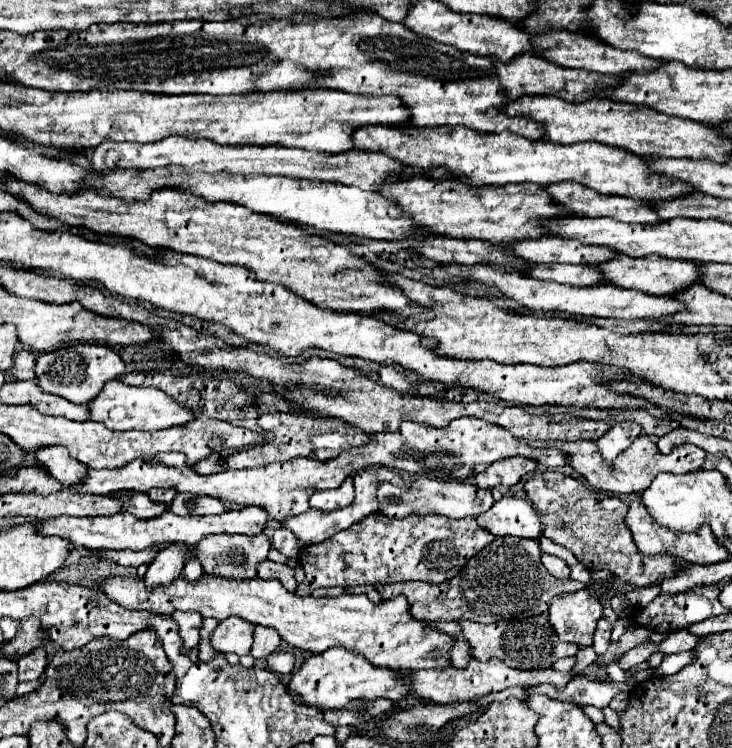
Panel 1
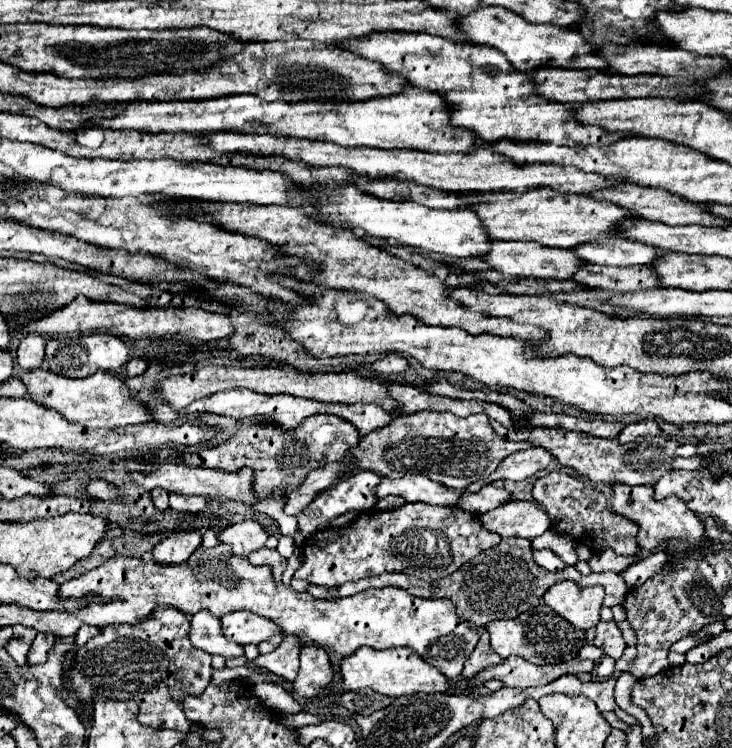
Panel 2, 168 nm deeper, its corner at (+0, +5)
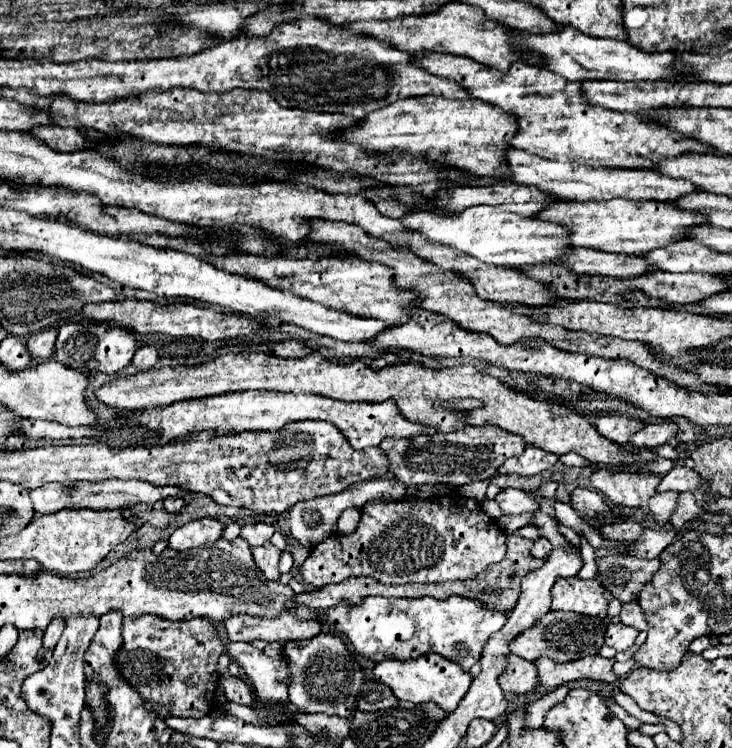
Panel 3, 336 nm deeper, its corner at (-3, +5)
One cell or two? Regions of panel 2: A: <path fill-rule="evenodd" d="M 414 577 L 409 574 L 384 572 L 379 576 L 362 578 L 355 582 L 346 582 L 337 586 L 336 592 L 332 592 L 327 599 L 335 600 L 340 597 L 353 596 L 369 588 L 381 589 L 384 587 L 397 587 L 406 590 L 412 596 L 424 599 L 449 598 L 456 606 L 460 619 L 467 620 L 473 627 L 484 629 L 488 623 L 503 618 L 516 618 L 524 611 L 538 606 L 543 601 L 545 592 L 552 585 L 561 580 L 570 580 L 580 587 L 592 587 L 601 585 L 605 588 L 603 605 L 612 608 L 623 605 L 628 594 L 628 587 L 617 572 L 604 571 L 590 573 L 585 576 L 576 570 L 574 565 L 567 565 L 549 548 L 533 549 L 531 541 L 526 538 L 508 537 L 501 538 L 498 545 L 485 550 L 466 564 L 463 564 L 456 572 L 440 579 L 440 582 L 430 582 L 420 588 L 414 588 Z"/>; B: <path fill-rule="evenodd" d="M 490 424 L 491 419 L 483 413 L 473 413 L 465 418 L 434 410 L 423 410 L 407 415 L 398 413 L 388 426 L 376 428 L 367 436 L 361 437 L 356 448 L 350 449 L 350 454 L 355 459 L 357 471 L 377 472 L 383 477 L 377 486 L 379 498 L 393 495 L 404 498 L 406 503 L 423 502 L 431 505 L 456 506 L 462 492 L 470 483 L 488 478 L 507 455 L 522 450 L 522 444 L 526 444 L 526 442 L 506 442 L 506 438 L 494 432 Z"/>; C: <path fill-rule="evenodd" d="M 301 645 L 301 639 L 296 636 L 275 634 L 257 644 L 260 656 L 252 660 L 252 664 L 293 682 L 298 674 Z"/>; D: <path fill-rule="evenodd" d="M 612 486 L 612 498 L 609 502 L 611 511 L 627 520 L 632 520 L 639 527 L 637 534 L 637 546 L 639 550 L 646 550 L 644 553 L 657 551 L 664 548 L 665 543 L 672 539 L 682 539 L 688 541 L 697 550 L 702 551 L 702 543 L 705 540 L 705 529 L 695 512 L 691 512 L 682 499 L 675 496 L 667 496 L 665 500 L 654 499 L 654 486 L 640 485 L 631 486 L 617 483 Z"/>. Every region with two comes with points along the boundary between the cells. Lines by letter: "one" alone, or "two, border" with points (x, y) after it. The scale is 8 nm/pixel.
A: two, border (533, 549), (532, 558), (541, 567), (549, 571), (558, 572), (566, 564)
B: two, border (383, 477), (394, 478), (406, 472), (418, 472), (461, 492)
C: two, border (285, 635), (271, 651), (260, 654)
D: one

